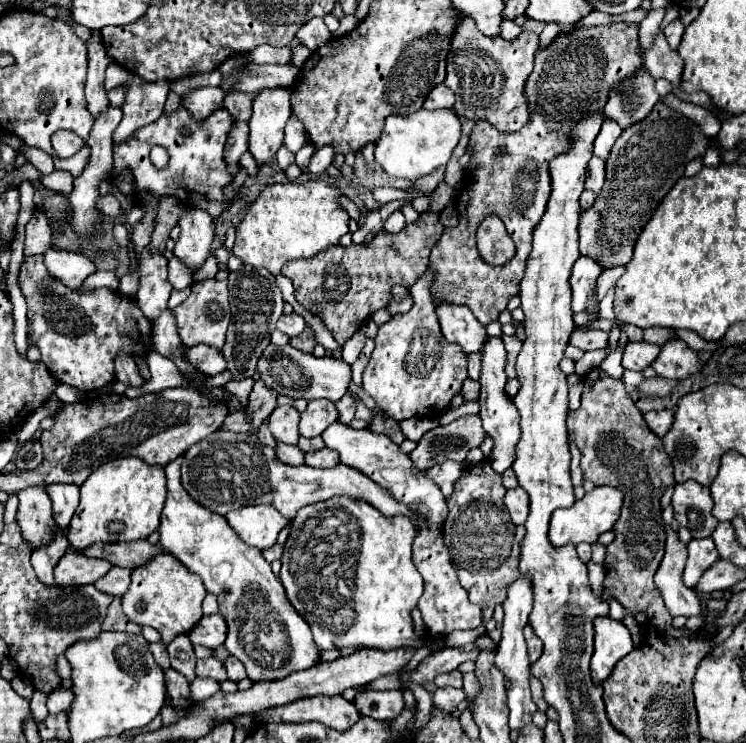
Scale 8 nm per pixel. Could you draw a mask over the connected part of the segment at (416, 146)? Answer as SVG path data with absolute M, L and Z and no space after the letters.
M419 109L409 115L389 115L385 119L385 129L375 143L375 161L393 177L419 179L429 175L433 169L447 165L457 141L461 137L461 121L453 109L427 111Z

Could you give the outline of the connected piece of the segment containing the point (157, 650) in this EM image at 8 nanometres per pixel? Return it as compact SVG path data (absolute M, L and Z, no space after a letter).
M162 642L150 643L149 650L157 663L164 669L164 658L168 658L166 646Z

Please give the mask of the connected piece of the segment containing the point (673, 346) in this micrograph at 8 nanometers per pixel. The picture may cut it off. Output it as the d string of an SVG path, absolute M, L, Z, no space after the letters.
M675 339L661 347L659 357L653 363L653 369L659 377L665 379L687 379L703 369L703 363L697 357L697 351L689 349L685 341Z

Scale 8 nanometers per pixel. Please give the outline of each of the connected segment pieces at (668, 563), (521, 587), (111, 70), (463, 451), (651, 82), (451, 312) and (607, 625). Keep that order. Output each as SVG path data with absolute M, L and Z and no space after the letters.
M665 527L665 531L667 531L667 549L655 573L655 585L659 587L665 599L665 607L673 617L701 615L701 601L697 599L693 589L683 585L687 545L679 539L679 535L671 527Z
M519 577L513 585L507 589L507 601L503 603L505 619L503 619L503 639L499 643L499 651L495 655L495 667L509 679L507 687L507 709L509 709L509 727L523 727L531 723L533 713L537 711L537 705L531 701L529 691L529 659L527 659L527 645L523 639L523 627L527 625L529 613L533 609L533 587L527 577Z
M111 63L105 71L105 90L109 91L118 86L125 86L127 89L125 103L121 105L123 121L115 129L113 141L125 141L135 133L135 129L159 119L163 115L163 105L169 93L169 85L171 85L169 81L147 83L139 75L133 75L123 67Z
M465 415L445 427L435 427L427 431L417 449L409 455L415 463L415 469L427 471L429 467L443 463L447 459L465 463L465 457L471 449L479 447L485 439L479 415Z
M639 69L627 77L627 81L611 87L603 115L605 119L615 121L621 129L627 129L645 119L659 99L661 97L655 91L655 79L647 71Z
M443 303L437 307L437 317L441 323L441 331L449 343L463 347L463 351L467 353L481 351L487 333L467 307Z
M609 617L595 619L595 653L591 659L591 679L601 685L613 671L615 663L633 649L629 629Z

